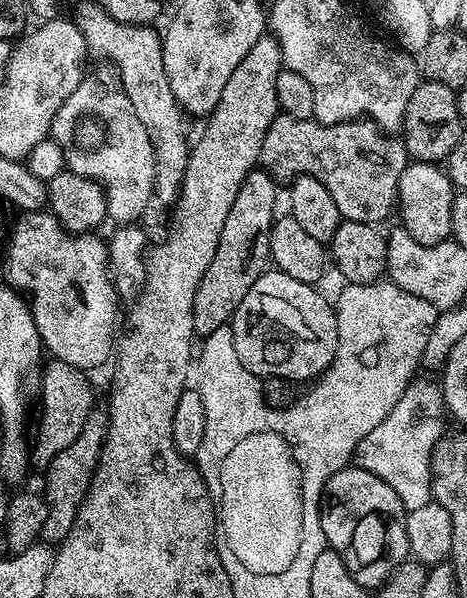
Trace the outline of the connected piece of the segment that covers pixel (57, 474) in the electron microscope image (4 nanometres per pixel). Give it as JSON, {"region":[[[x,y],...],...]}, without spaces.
{"region":[[[94,410],[89,414],[89,421],[83,426],[79,438],[63,450],[63,454],[55,454],[55,458],[44,469],[45,488],[43,495],[49,504],[47,522],[43,522],[41,540],[45,542],[60,542],[67,538],[71,526],[79,514],[79,506],[90,486],[93,485],[93,475],[97,472],[97,463],[101,461],[101,448],[105,445],[105,429],[107,416],[104,411]]]}

